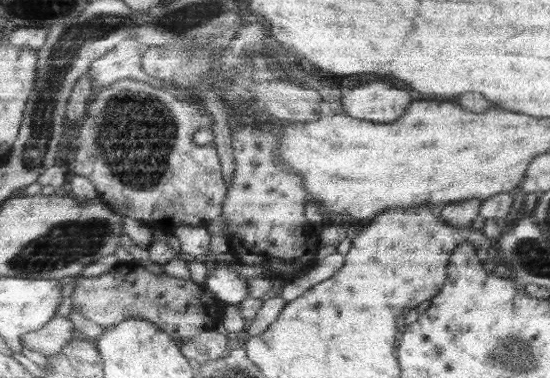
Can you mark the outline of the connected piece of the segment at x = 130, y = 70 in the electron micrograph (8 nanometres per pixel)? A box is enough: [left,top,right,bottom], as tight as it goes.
[90,39,158,89]

